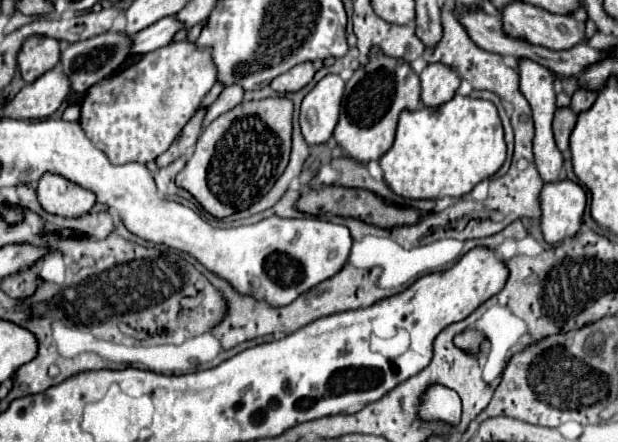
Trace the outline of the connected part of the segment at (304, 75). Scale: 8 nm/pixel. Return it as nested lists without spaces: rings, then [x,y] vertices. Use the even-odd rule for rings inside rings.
[[[305,61],[305,63],[299,63],[297,67],[291,67],[283,75],[277,75],[271,81],[271,87],[279,93],[293,93],[293,91],[299,91],[301,87],[305,87],[313,79],[313,75],[315,75],[313,63]]]

